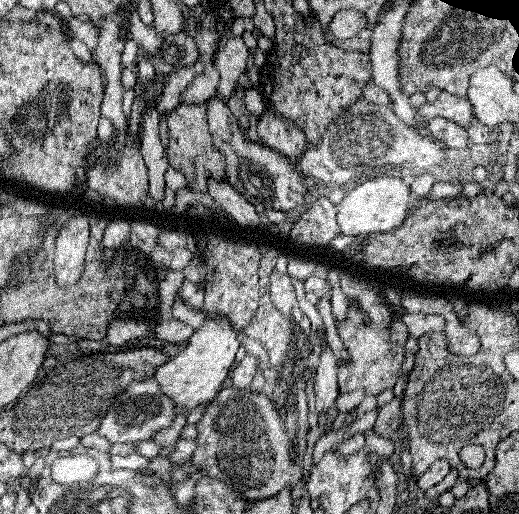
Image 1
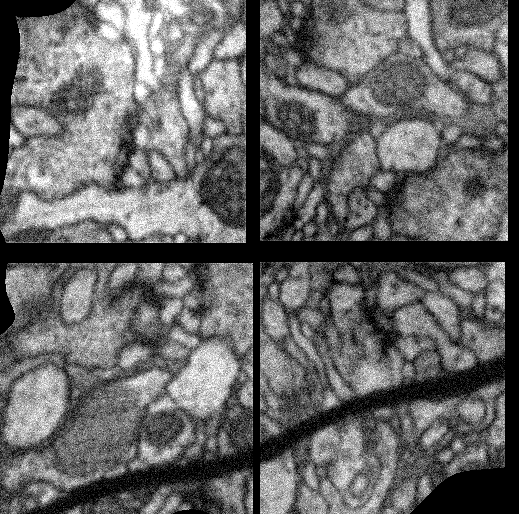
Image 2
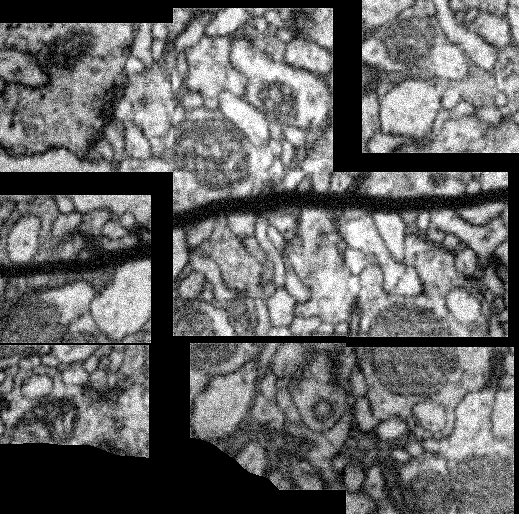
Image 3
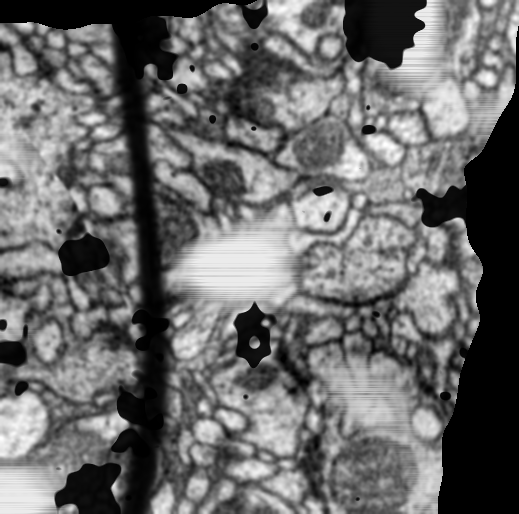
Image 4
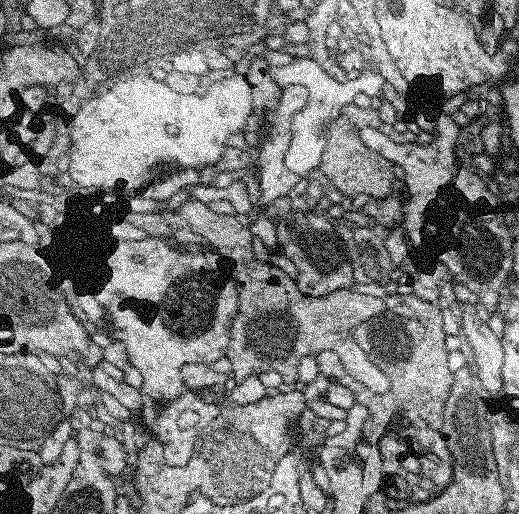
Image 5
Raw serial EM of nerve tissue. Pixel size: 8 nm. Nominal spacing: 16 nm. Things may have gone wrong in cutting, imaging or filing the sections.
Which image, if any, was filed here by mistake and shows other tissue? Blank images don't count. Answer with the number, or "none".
5

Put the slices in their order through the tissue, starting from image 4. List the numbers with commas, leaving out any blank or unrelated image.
4, 3, 2, 1

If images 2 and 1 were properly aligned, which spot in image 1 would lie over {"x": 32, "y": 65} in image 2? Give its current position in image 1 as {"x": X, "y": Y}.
{"x": 0, "y": 74}

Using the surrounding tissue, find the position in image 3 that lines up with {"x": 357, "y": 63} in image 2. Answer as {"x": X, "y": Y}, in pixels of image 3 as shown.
{"x": 374, "y": 14}

